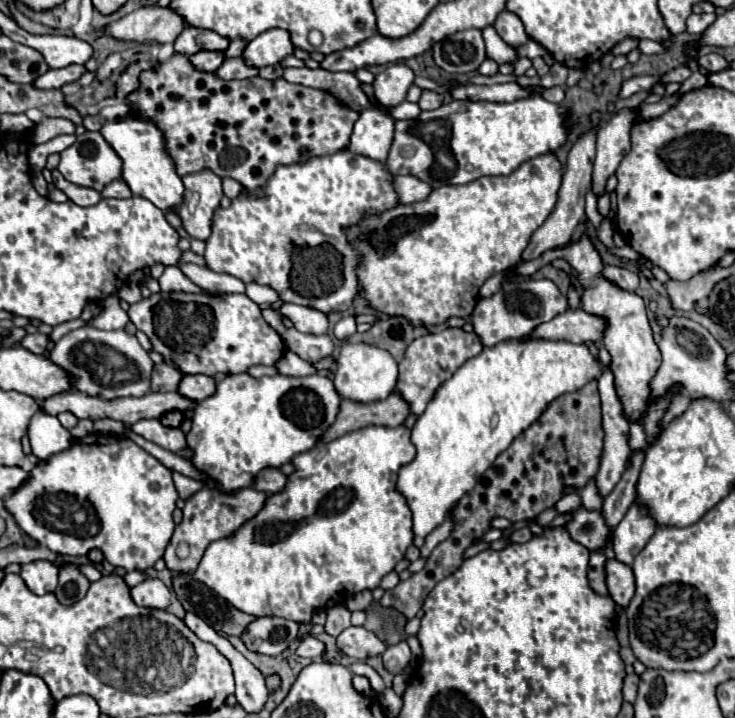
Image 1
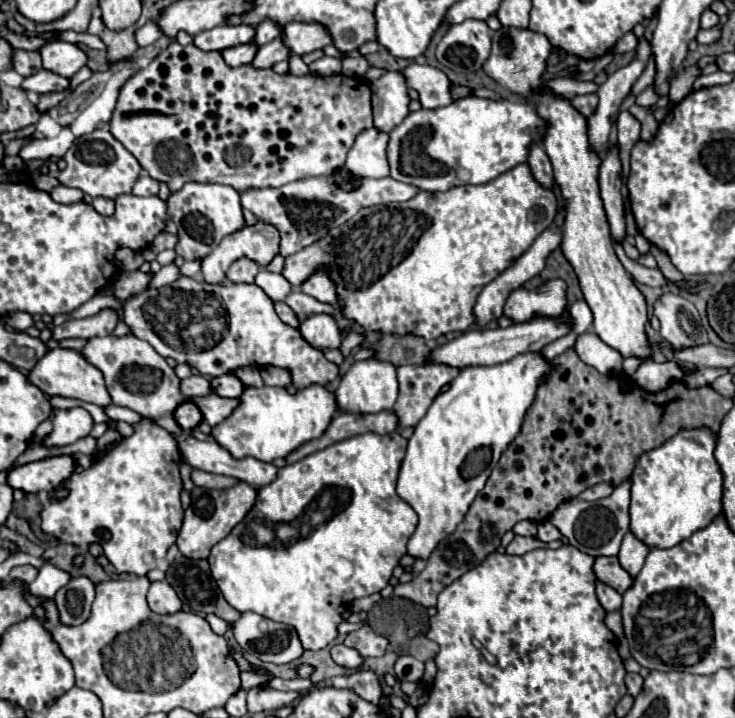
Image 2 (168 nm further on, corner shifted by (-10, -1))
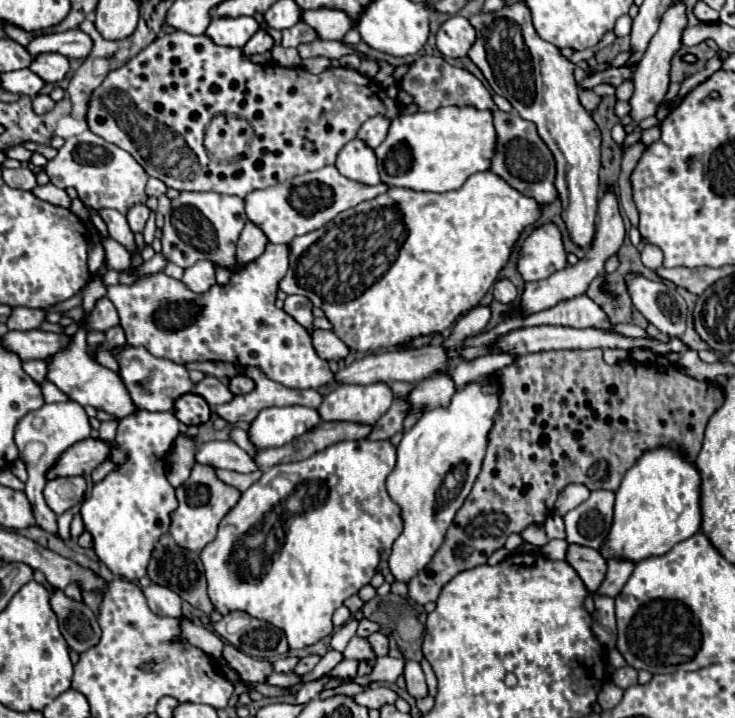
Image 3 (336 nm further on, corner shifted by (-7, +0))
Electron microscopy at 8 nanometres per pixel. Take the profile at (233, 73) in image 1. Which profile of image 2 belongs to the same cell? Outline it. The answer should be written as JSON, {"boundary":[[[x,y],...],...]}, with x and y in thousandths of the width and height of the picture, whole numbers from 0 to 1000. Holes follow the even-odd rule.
{"boundary":[[[380,50],[380,53],[369,56],[366,61],[361,61],[350,70],[350,78],[341,86],[341,92],[369,95],[374,86],[382,86],[382,84],[390,84],[390,81],[393,81],[393,70],[390,70],[390,64],[385,64],[385,53]]]}

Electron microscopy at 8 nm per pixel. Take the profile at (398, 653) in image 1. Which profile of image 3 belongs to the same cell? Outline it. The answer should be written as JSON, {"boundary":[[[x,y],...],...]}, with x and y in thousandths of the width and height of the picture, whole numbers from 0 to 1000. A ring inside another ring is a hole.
{"boundary":[[[552,921],[550,946],[552,946],[552,954],[555,954],[555,965],[558,965],[563,974],[571,974],[571,971],[580,971],[580,968],[582,968],[580,948],[577,948],[577,937],[574,937],[571,923],[566,923],[566,921]]]}

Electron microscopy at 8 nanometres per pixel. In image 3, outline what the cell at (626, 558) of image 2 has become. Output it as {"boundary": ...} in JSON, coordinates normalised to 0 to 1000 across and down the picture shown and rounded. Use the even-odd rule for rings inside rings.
{"boundary":[[[827,779],[827,795],[824,795],[824,806],[816,815],[814,826],[838,831],[838,826],[844,826],[844,820],[849,818],[849,812],[854,809],[854,804],[863,795],[863,781],[857,779]]]}

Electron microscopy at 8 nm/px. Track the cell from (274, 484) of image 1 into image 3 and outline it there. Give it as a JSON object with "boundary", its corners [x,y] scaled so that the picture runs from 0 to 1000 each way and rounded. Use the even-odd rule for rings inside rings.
{"boundary":[[[316,614],[275,617],[272,623],[267,623],[267,645],[324,659],[343,659],[351,653],[348,642]]]}

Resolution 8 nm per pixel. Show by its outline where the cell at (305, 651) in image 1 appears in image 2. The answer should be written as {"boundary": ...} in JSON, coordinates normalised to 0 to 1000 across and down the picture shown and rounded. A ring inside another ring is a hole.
{"boundary":[[[459,897],[450,903],[450,914],[456,919],[456,925],[472,930],[472,933],[486,933],[494,925],[494,914],[486,905],[472,903],[469,897]]]}

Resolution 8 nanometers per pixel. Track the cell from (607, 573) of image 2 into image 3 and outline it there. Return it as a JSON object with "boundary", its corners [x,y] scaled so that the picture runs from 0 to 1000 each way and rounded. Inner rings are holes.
{"boundary":[[[776,759],[770,781],[784,792],[784,798],[789,801],[803,826],[808,826],[819,815],[824,804],[824,779],[819,776],[816,767],[795,765],[789,759]]]}

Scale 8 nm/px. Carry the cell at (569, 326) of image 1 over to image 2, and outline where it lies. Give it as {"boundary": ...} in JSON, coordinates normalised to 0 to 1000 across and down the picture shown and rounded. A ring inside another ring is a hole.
{"boundary":[[[733,443],[733,446],[722,446],[722,448],[712,448],[712,451],[698,451],[690,457],[673,457],[673,460],[638,460],[622,471],[616,471],[614,476],[595,482],[584,490],[584,496],[578,499],[578,504],[597,504],[614,513],[635,513],[635,510],[671,510],[679,504],[690,504],[695,499],[701,499],[703,493],[717,493],[717,490],[733,490],[741,479],[769,468],[777,460],[774,451],[761,451],[750,443]]]}

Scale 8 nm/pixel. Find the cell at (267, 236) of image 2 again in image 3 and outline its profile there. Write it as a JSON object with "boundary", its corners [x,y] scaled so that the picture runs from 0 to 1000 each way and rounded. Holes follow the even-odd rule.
{"boundary":[[[275,361],[275,364],[269,364],[267,369],[261,369],[259,375],[250,377],[248,391],[250,391],[261,405],[278,408],[278,405],[283,405],[283,403],[294,394],[291,380],[294,380],[294,369],[291,369],[288,364],[283,364],[283,361]]]}

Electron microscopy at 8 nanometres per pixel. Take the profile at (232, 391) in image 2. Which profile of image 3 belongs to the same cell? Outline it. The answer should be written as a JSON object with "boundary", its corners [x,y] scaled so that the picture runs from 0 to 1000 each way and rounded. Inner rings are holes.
{"boundary":[[[321,522],[321,525],[313,528],[310,542],[313,542],[313,547],[318,547],[318,550],[332,550],[332,547],[340,547],[340,545],[346,542],[346,536],[343,536],[343,528],[340,528],[340,525],[335,525],[335,522]]]}

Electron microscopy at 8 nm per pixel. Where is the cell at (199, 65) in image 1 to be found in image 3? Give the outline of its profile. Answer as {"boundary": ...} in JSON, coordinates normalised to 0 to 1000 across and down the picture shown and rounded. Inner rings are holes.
{"boundary":[[[351,40],[348,49],[329,65],[329,71],[332,71],[332,77],[343,79],[343,77],[351,77],[351,74],[367,71],[370,63],[373,63],[373,54],[359,40]]]}

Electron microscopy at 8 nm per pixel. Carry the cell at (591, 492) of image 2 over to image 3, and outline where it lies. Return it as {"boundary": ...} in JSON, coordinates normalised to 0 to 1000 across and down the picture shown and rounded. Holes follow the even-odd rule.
{"boundary":[[[773,675],[773,678],[762,687],[762,692],[759,692],[759,698],[756,698],[756,714],[759,714],[759,717],[767,717],[770,712],[776,712],[776,709],[781,709],[784,703],[795,701],[800,692],[803,692],[803,684],[800,684],[797,675]]]}

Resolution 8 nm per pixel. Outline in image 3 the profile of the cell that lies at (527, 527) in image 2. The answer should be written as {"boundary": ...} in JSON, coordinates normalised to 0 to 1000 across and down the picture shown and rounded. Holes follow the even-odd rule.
{"boundary":[[[718,731],[707,745],[710,745],[710,751],[716,756],[721,756],[721,759],[727,759],[732,765],[740,762],[743,753],[746,753],[746,748],[743,748],[743,742],[740,742],[740,737],[735,731]]]}

